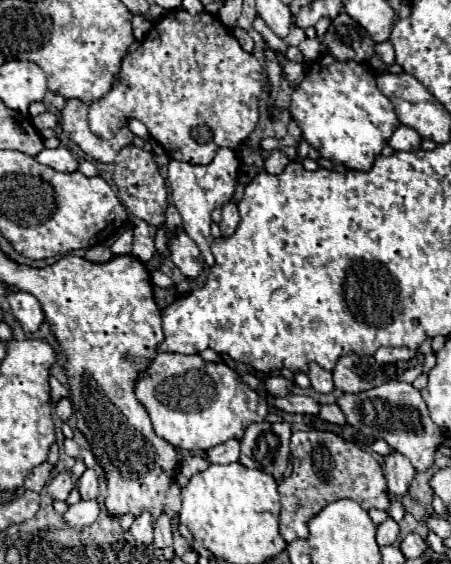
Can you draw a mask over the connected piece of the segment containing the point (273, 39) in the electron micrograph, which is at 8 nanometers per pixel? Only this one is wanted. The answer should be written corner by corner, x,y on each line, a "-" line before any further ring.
256,16
256,20
254,20
254,30
258,30
258,32
264,36
264,40
268,42
268,46
270,46
272,50
276,50
276,52
284,54
284,48
286,48
284,40
282,40
282,38
278,38
278,36
268,28
268,24
264,24
264,20
262,20
260,16

